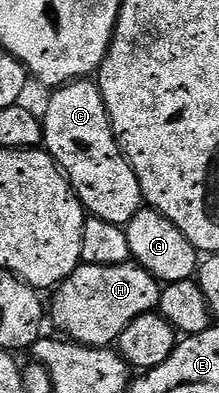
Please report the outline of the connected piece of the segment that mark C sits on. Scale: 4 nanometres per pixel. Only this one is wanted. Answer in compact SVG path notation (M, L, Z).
M80 79L58 86L52 93L47 110L41 113L43 145L67 176L87 213L125 227L145 202L137 175L119 150L98 84Z

